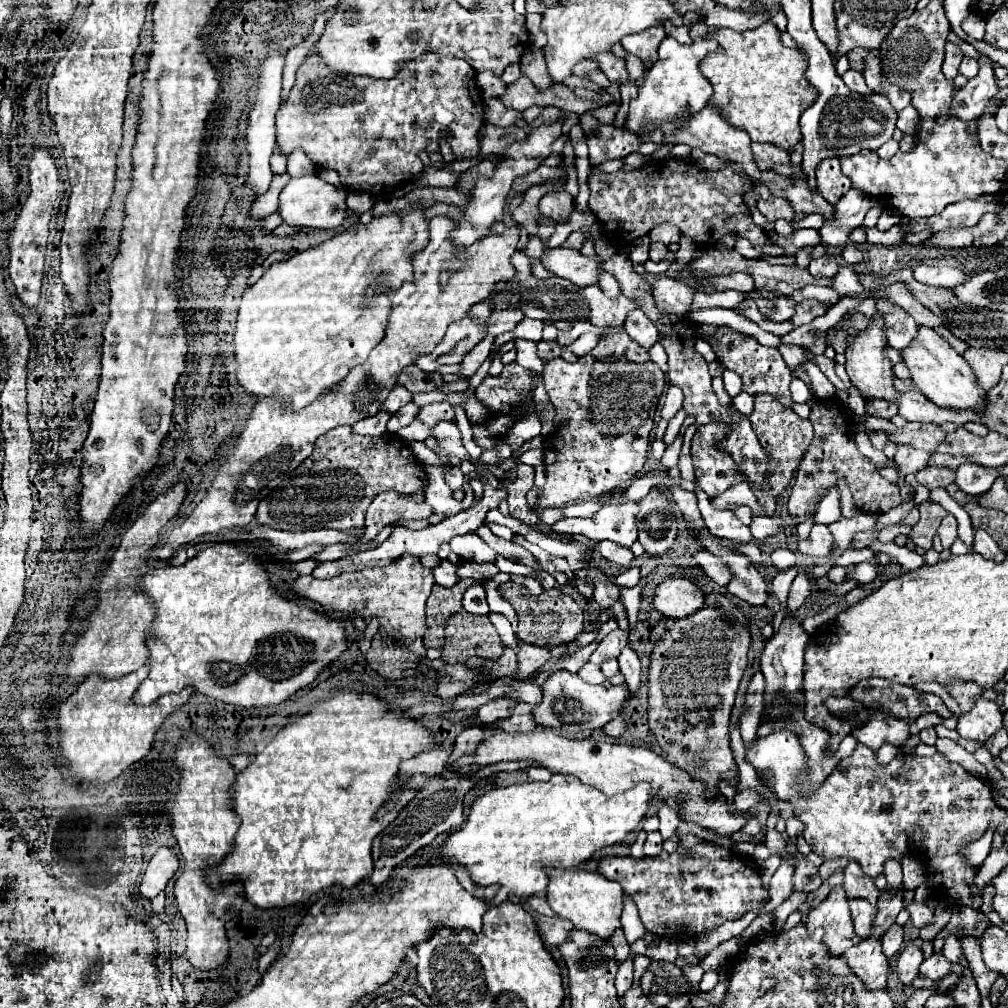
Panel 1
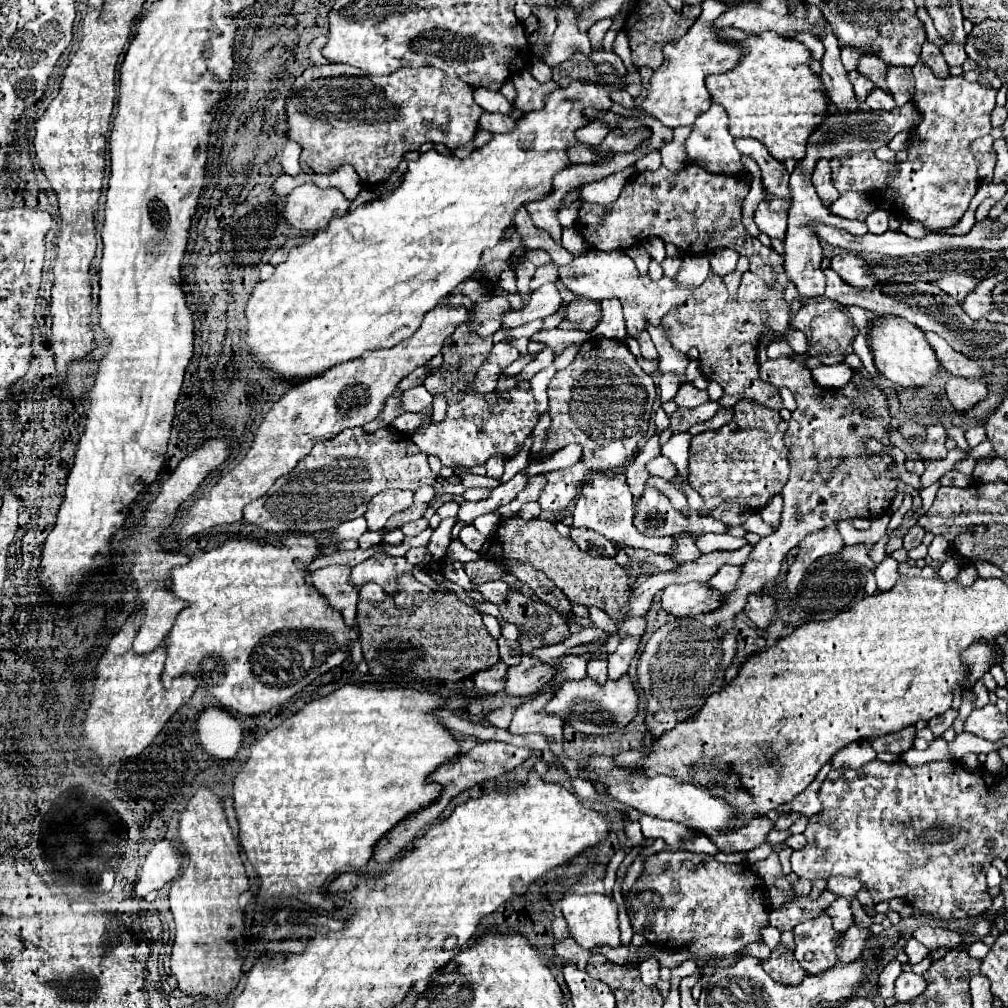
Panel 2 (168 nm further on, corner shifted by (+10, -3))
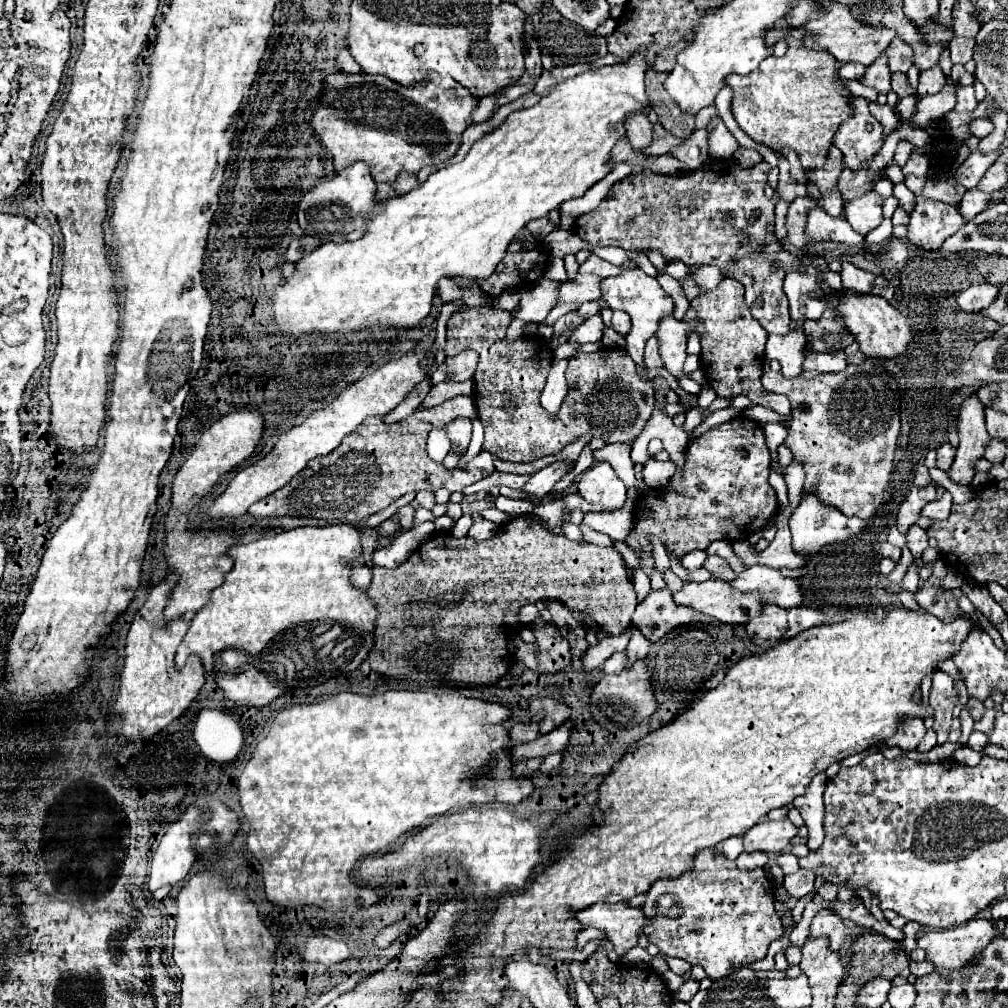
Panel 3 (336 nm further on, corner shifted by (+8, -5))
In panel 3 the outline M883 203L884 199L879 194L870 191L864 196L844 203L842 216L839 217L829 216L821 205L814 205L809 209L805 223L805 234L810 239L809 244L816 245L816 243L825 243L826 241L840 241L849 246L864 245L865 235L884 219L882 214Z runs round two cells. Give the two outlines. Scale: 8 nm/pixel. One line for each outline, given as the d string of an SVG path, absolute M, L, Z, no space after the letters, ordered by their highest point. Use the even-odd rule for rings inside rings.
M870 191L864 196L844 203L842 217L849 221L855 232L866 235L884 219L883 203L884 199L879 194Z
M821 205L809 209L805 223L805 234L811 245L826 241L840 241L849 246L864 245L865 235L855 232L845 217L829 216Z

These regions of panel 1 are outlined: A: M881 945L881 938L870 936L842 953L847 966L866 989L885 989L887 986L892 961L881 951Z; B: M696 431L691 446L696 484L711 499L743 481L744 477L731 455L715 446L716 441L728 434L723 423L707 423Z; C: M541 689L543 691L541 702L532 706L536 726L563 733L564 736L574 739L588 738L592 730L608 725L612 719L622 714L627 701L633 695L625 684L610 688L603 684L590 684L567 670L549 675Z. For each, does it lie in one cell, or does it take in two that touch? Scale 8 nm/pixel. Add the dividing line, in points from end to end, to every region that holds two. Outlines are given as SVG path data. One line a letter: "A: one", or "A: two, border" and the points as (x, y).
A: one
B: one
C: one

